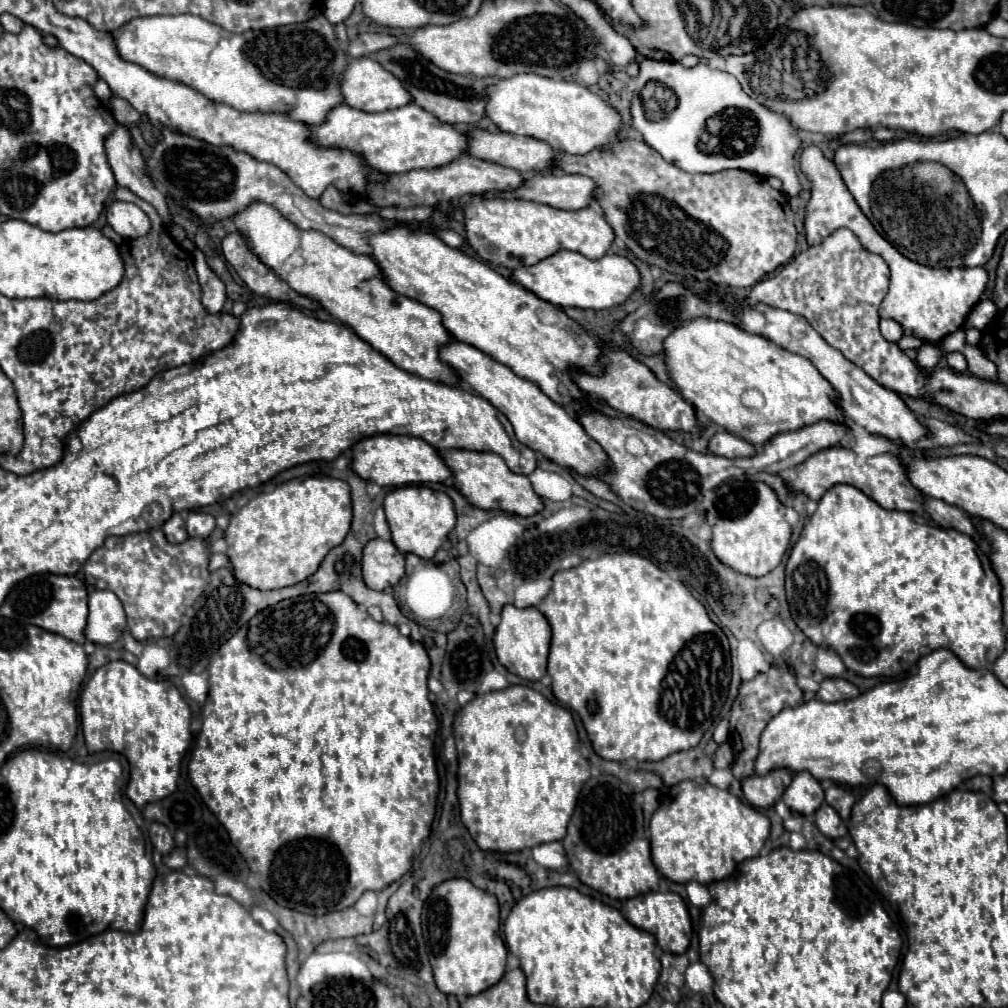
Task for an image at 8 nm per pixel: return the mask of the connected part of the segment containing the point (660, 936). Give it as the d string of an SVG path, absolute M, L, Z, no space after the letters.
M674 892L640 894L636 898L626 900L624 908L626 908L628 922L632 922L632 926L636 926L640 930L650 932L664 952L670 952L670 954L684 954L686 952L686 948L690 944L690 936L692 936L692 924L690 924L688 908L678 894L674 894Z

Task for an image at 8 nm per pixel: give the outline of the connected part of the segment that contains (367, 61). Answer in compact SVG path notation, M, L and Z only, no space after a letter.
M360 58L348 64L342 76L342 94L348 106L364 112L384 112L412 102L412 94L408 94L408 90L400 86L400 80L394 74L388 74L388 70L384 70L384 66L380 66L380 62L372 58Z

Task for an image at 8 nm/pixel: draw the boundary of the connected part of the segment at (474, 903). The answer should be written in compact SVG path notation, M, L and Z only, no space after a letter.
M452 878L436 886L422 910L424 940L440 992L456 998L474 996L494 986L506 970L508 950L500 940L500 912L496 896L476 888L466 878Z

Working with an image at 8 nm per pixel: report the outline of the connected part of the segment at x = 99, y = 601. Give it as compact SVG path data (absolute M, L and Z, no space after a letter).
M94 590L88 596L86 638L94 644L114 644L126 628L126 614L118 596L110 590Z

